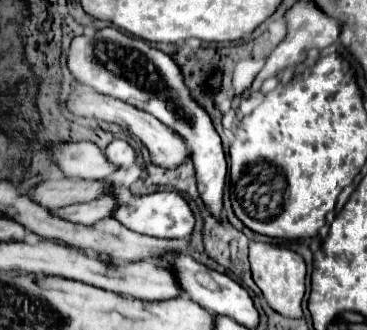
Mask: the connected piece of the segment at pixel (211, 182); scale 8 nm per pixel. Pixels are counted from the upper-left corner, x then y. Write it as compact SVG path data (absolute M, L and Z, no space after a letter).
M106 27L100 29L94 37L74 37L68 53L68 69L80 83L96 89L102 95L126 101L128 105L154 115L178 137L182 137L196 167L198 193L204 199L206 207L216 217L220 217L226 179L226 155L222 149L222 139L216 133L210 115L192 97L182 69L170 55L150 47L142 39L120 33L116 27Z

